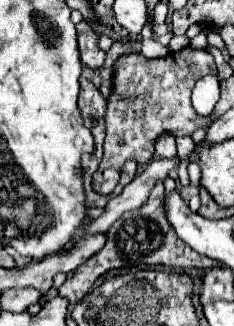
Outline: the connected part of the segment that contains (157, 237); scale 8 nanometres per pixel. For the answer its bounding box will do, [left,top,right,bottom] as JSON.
[59,182,217,304]

